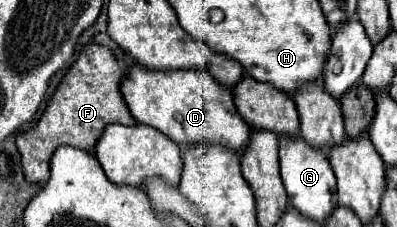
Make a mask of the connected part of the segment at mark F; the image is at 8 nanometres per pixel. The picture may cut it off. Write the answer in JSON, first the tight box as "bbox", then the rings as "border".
{"bbox":[17,44,135,182],"border":[[[89,44],[79,52],[77,62],[71,66],[67,76],[61,80],[53,94],[45,114],[33,130],[17,136],[17,148],[23,160],[23,172],[27,182],[47,182],[51,176],[51,158],[59,146],[73,146],[83,152],[93,152],[97,140],[109,124],[135,126],[127,102],[121,94],[121,82],[125,72],[119,68],[113,54],[99,44]]]}

